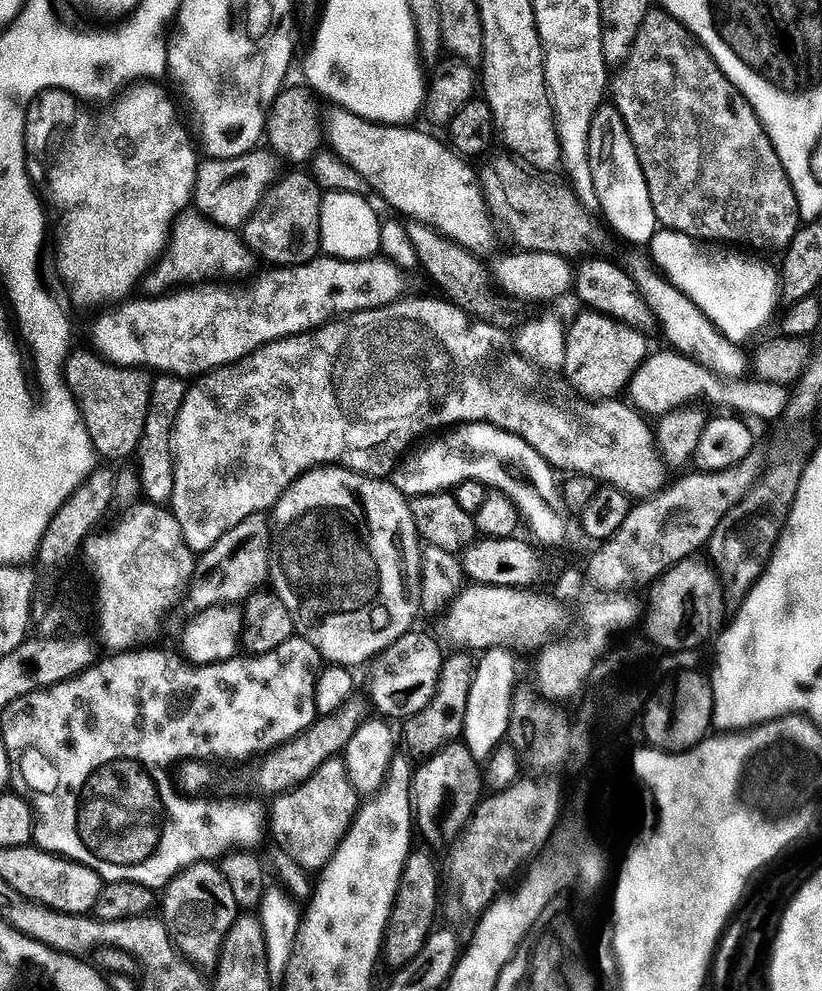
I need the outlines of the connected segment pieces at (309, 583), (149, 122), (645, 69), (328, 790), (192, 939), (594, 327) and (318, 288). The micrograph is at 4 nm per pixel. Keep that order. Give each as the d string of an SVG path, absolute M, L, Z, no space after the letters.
M335 466L314 468L306 475L298 477L275 504L275 511L280 511L280 525L275 525L274 528L268 566L271 591L276 593L276 597L286 606L286 610L290 610L299 639L310 642L310 646L314 646L314 650L320 653L329 665L356 670L359 664L367 665L392 643L413 631L415 624L412 623L416 620L416 608L408 601L408 588L404 585L404 560L400 557L400 526L394 522L394 516L405 515L405 504L406 498L387 479L359 476L356 472L349 472L347 468Z
M140 84L129 89L124 97L121 95L115 101L115 103L117 102L116 109L109 114L108 121L105 122L104 129L101 130L100 137L97 140L92 140L92 135L96 132L95 122L80 116L79 110L76 109L77 101L66 92L57 92L55 90L44 92L41 96L36 97L35 104L31 104L28 108L24 147L27 148L28 158L32 163L30 172L33 177L39 178L41 176L48 183L49 194L65 208L64 221L60 224L60 272L66 279L71 280L73 290L84 300L102 300L118 296L124 296L120 298L131 297L133 295L132 287L143 276L144 271L146 271L146 274L163 255L170 239L170 229L175 220L177 220L181 212L185 211L193 203L192 191L196 188L196 170L198 167L196 152L198 156L198 148L190 132L190 137L188 137L187 130L180 125L171 98L158 87L160 86L156 84Z
M649 10L642 26L638 30L638 38L634 42L632 52L623 65L620 77L613 79L610 84L610 100L616 103L620 116L624 119L626 135L632 140L634 150L638 154L638 162L642 166L642 174L646 178L646 186L650 190L650 202L654 202L656 223L661 229L686 234L697 242L723 242L728 246L744 246L740 244L753 244L756 248L782 248L787 249L792 240L799 234L802 221L798 198L792 189L790 178L782 166L772 144L768 131L760 124L756 112L748 105L748 100L726 78L726 74L714 62L714 58L705 50L703 44L689 32L686 25L672 17L663 10Z
M340 758L326 761L304 784L277 795L271 802L272 836L277 846L285 852L283 855L287 859L293 860L308 874L319 873L332 861L362 804Z
M215 863L191 864L189 868L179 872L163 889L164 912L162 919L168 926L172 940L185 959L198 963L208 970L215 969L220 961L220 951L226 942L226 934L230 934L230 926L234 924L238 909L234 902L234 894L230 885L220 873Z
M584 310L566 328L566 362L562 375L573 384L581 397L593 401L611 400L629 385L633 374L650 355L649 338L638 328L632 328L600 312Z
M321 254L309 264L297 268L277 267L275 270L268 270L265 276L258 277L249 288L219 288L216 285L219 283L204 282L171 294L157 295L157 300L132 298L121 303L124 304L121 308L112 308L109 312L102 313L93 322L91 347L109 364L117 364L120 368L138 368L151 370L156 374L199 378L205 372L225 368L227 364L236 364L251 352L257 352L262 346L276 340L300 336L303 332L330 324L341 314L355 314L397 303L405 295L404 276L396 272L388 261L380 259L339 260Z

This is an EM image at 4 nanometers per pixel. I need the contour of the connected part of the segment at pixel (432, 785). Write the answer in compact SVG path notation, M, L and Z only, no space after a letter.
M458 740L447 743L442 749L429 755L424 761L426 762L415 767L410 788L410 806L415 825L424 824L424 818L432 818L432 808L436 808L440 804L442 796L452 797L452 810L454 808L455 814L462 818L461 820L471 817L473 812L476 811L476 805L483 799L484 793L482 793L482 776L477 771L480 770L479 763L474 760L467 746Z

